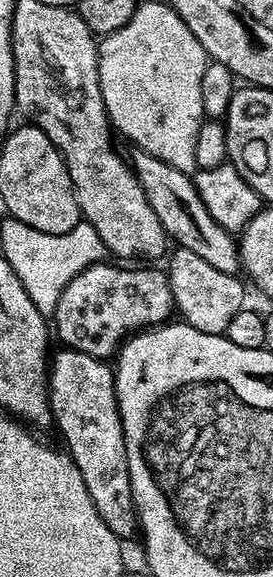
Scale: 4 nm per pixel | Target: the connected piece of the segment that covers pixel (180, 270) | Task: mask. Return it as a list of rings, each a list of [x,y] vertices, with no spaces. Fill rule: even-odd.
[[[175,248],[173,252],[169,254],[168,276],[177,316],[182,316],[179,318],[185,324],[196,327],[196,331],[225,334],[228,323],[232,323],[232,318],[247,304],[245,287],[235,274],[216,271],[212,263],[192,251]]]

